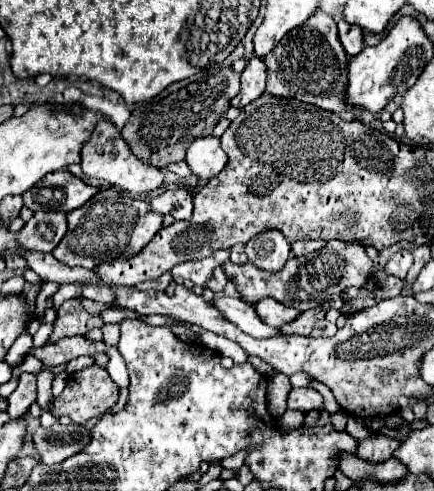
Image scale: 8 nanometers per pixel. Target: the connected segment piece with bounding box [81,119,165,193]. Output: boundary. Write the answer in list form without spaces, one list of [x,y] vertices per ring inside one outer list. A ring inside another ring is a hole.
[[[101,119],[95,125],[95,131],[87,139],[87,143],[83,145],[83,149],[81,149],[81,169],[85,173],[85,179],[99,179],[99,181],[105,181],[109,185],[115,185],[115,187],[121,187],[121,189],[133,191],[133,193],[155,191],[155,189],[161,187],[161,183],[165,179],[161,169],[143,163],[139,157],[135,157],[131,153],[129,145],[121,137],[121,131],[109,119]]]

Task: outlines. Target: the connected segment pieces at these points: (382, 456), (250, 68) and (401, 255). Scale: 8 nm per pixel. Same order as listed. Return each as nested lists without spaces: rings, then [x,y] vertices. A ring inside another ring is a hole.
[[[373,435],[373,437],[367,437],[367,439],[359,441],[357,455],[365,461],[381,463],[381,461],[389,459],[397,447],[399,447],[397,439],[387,437],[387,435]]]
[[[251,57],[241,73],[241,91],[235,95],[233,107],[245,107],[265,91],[265,63],[261,57]]]
[[[399,251],[399,253],[393,255],[391,261],[385,265],[385,271],[387,271],[389,275],[395,275],[395,277],[399,277],[399,279],[405,279],[411,263],[413,263],[411,253],[409,253],[409,251]]]

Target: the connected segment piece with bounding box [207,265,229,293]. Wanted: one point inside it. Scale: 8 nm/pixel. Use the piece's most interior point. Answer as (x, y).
(219, 280)

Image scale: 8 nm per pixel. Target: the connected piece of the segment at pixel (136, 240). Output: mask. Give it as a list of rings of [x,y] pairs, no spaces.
[[[107,187],[97,191],[79,209],[67,213],[67,235],[55,247],[53,255],[55,259],[71,267],[79,265],[85,269],[95,269],[107,259],[127,259],[131,255],[137,255],[137,251],[143,251],[143,247],[161,229],[161,223],[163,215],[153,213],[149,209],[149,203],[145,203],[143,199],[133,199],[115,187]]]

